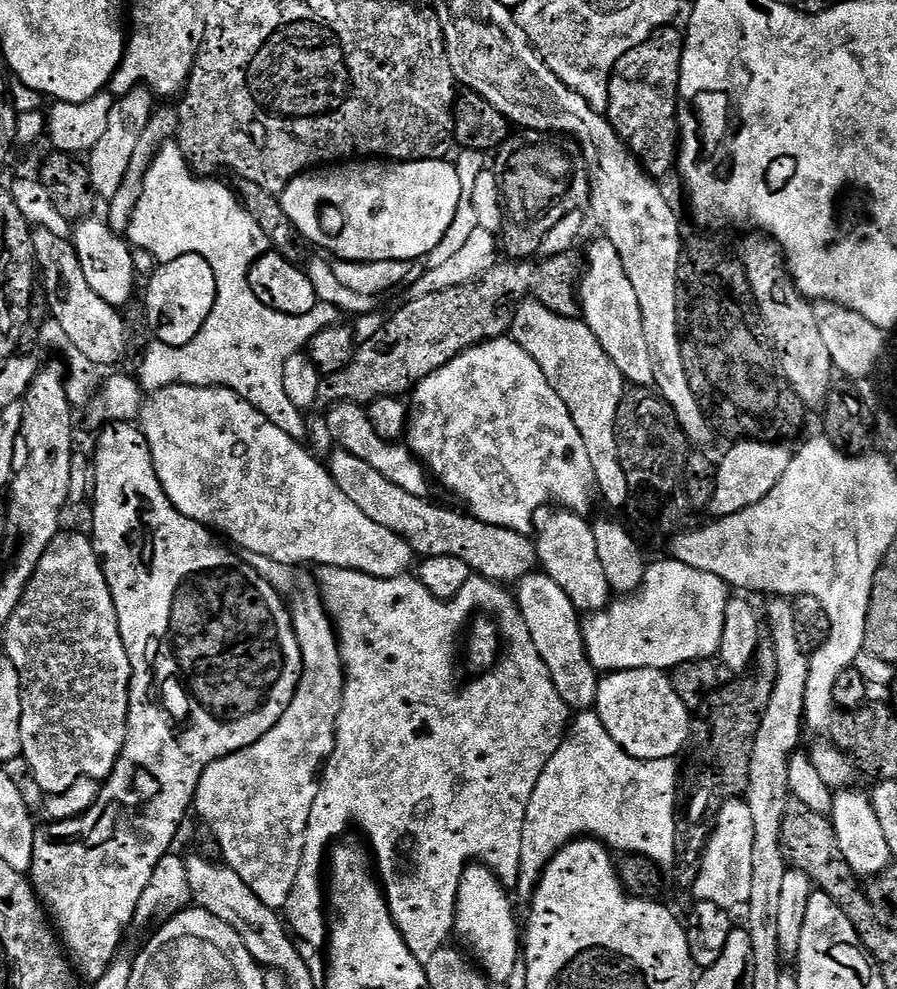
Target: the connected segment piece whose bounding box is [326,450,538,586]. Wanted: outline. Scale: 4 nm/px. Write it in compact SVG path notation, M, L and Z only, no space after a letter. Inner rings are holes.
M336 450L333 453L332 461L327 461L326 467L334 482L338 482L338 490L342 490L342 494L346 494L346 498L350 498L350 502L370 518L370 522L378 522L378 526L386 526L386 530L401 536L417 557L462 558L475 575L484 576L501 586L515 585L537 567L536 545L525 533L516 532L513 528L499 528L463 511L455 512L452 508L431 504L431 499L406 494L402 486L394 486L394 482L382 478L370 462L362 462L362 458L354 458L354 454L349 452Z

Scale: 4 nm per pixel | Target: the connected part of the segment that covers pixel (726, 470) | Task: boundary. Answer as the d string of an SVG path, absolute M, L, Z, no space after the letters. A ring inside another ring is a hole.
M751 438L741 439L724 457L719 457L716 470L716 489L710 505L713 517L719 518L738 514L766 498L774 486L786 474L786 466L790 466L793 449L784 442L765 442Z

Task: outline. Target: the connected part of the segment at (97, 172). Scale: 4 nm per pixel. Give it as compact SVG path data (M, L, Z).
M136 88L130 94L119 97L108 111L106 134L98 138L98 142L86 156L90 182L101 201L112 200L114 194L118 194L118 186L122 186L122 178L126 178L126 170L130 170L130 158L134 158L134 150L137 149L152 117L154 111L152 100L154 101L153 93L147 88Z

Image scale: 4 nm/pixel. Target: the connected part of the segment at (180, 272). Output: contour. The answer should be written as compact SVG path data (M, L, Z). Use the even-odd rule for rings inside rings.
M182 254L174 258L174 262L169 264L160 264L157 272L153 274L152 281L148 284L148 297L145 298L144 304L148 307L148 324L152 327L152 336L160 340L166 346L171 348L181 348L186 346L202 330L206 318L210 318L210 310L214 310L216 301L216 279L214 270L206 258L198 254Z

